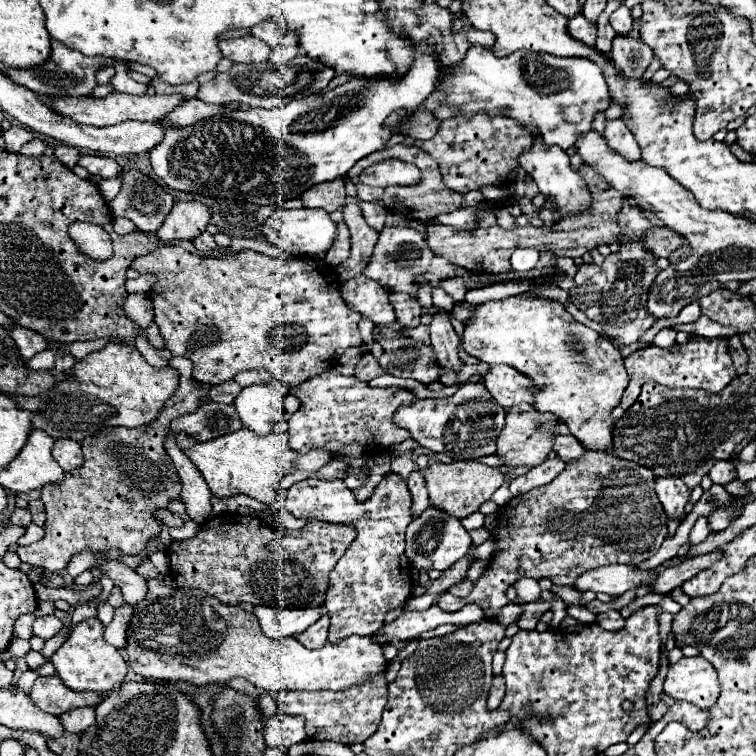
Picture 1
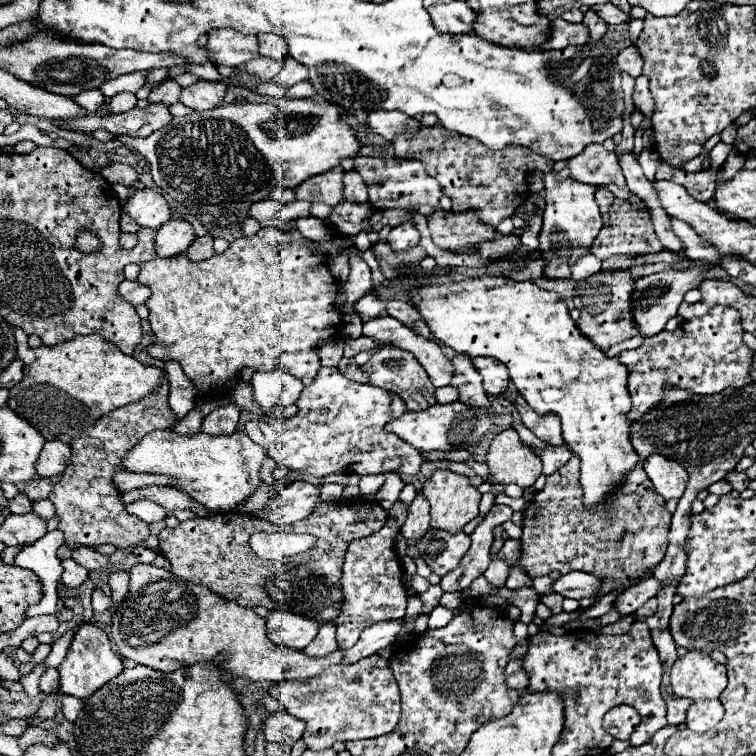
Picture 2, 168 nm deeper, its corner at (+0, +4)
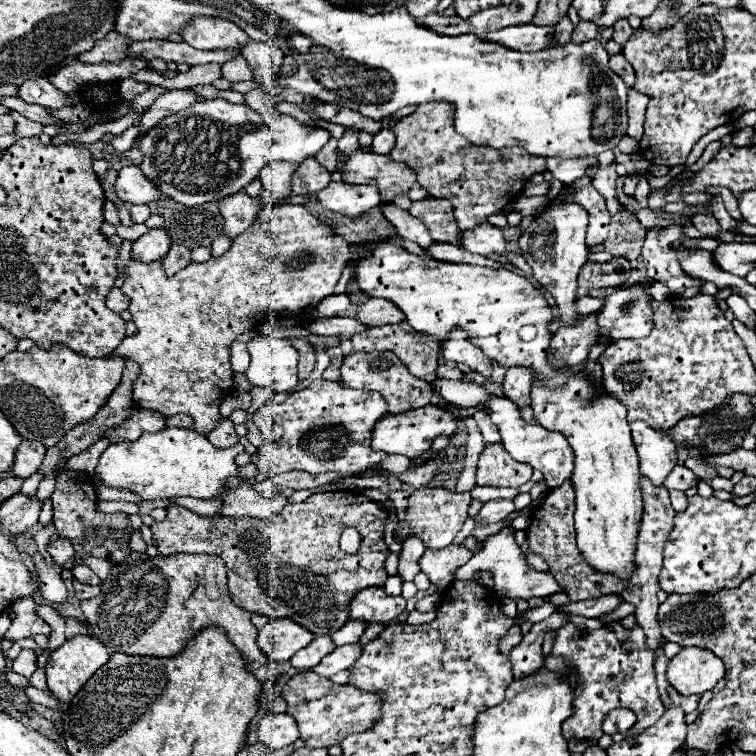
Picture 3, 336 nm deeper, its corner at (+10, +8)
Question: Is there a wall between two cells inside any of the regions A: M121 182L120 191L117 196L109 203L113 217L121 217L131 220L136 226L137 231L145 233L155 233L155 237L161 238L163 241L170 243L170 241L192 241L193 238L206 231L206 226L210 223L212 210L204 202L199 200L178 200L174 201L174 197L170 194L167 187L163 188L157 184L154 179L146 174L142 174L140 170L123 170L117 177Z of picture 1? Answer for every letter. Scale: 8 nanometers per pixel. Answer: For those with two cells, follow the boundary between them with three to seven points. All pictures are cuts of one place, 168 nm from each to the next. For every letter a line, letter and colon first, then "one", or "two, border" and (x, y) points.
A: two, border (174, 201), (160, 227), (154, 232)

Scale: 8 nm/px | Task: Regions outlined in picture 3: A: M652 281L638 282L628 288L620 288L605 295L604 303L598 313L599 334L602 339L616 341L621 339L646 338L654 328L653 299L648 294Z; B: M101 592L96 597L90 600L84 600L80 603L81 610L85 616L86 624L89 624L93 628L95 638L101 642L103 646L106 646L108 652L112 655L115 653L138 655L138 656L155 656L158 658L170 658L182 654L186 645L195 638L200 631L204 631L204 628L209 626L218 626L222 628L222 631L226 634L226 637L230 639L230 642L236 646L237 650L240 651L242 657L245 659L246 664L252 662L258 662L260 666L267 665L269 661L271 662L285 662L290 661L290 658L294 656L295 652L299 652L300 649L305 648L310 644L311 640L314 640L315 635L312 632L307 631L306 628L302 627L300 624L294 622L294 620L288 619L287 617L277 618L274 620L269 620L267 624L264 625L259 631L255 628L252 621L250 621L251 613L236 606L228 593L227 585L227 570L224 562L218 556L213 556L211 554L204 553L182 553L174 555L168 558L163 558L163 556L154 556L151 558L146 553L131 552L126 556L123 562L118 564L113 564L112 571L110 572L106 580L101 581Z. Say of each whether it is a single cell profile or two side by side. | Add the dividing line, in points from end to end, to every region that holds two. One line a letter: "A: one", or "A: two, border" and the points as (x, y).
A: one
B: two, border (259, 631), (256, 634), (257, 645), (269, 660)

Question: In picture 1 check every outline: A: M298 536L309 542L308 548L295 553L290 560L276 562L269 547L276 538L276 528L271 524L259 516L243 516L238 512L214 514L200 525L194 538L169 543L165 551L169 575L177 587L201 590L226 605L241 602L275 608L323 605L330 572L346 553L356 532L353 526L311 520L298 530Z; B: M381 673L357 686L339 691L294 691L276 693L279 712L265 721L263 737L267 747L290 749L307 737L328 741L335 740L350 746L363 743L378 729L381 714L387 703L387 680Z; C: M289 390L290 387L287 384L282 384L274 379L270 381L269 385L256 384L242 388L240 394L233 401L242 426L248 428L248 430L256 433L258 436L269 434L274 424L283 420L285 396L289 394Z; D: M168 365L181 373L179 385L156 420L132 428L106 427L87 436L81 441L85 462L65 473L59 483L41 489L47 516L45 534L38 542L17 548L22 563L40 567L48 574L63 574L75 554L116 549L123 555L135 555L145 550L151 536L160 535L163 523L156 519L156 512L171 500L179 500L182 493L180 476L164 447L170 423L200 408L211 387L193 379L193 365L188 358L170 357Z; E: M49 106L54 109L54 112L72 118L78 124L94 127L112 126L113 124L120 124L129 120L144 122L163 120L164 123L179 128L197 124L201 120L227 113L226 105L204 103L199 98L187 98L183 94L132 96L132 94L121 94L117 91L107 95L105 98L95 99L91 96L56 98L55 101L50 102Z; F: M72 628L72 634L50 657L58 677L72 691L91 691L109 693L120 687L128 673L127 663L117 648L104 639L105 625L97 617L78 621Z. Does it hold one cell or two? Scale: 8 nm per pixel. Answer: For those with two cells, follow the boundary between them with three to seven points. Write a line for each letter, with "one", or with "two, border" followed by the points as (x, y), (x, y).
A: one
B: two, border (279, 711), (285, 714), (299, 714), (304, 719), (304, 729), (307, 736)
C: one
D: one
E: two, border (187, 98), (174, 107), (163, 119)
F: one

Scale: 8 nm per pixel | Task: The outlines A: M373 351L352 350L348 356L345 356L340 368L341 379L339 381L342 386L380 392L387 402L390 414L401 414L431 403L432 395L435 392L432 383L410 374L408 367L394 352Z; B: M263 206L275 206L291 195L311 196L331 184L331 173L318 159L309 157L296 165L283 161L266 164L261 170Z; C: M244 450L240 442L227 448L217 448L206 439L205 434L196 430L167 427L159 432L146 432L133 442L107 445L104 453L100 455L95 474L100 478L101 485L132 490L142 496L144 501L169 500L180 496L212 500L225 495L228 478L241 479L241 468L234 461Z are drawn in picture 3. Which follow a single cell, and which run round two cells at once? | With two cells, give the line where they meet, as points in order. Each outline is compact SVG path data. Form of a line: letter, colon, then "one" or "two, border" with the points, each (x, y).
A: one
B: two, border (298, 165), (290, 177), (291, 194)
C: one

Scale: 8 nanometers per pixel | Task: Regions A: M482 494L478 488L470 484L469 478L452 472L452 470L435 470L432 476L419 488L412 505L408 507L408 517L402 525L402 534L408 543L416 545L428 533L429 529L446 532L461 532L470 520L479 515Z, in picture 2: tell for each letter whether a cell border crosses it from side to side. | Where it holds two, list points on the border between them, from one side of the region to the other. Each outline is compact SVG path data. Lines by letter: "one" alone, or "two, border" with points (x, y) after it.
A: two, border (419, 491), (423, 494), (428, 505), (430, 528)

